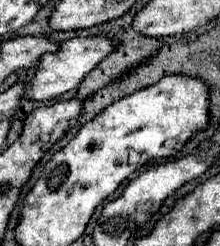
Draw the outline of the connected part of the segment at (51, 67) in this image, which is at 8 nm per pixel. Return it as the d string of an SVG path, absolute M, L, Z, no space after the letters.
M74 37L60 43L58 51L44 53L40 57L24 97L32 101L48 101L48 99L60 97L62 93L74 89L80 83L80 79L84 79L84 75L92 71L92 67L96 67L96 63L104 59L104 55L108 55L108 51L112 51L112 41L108 37Z

